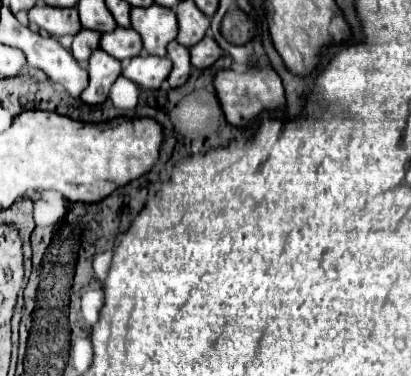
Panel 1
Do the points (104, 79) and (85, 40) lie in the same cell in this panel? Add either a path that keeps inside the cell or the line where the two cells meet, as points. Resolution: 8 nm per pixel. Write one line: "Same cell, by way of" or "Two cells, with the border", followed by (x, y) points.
Two cells, with the border (87, 68), (89, 58), (92, 56), (92, 53), (101, 48)

